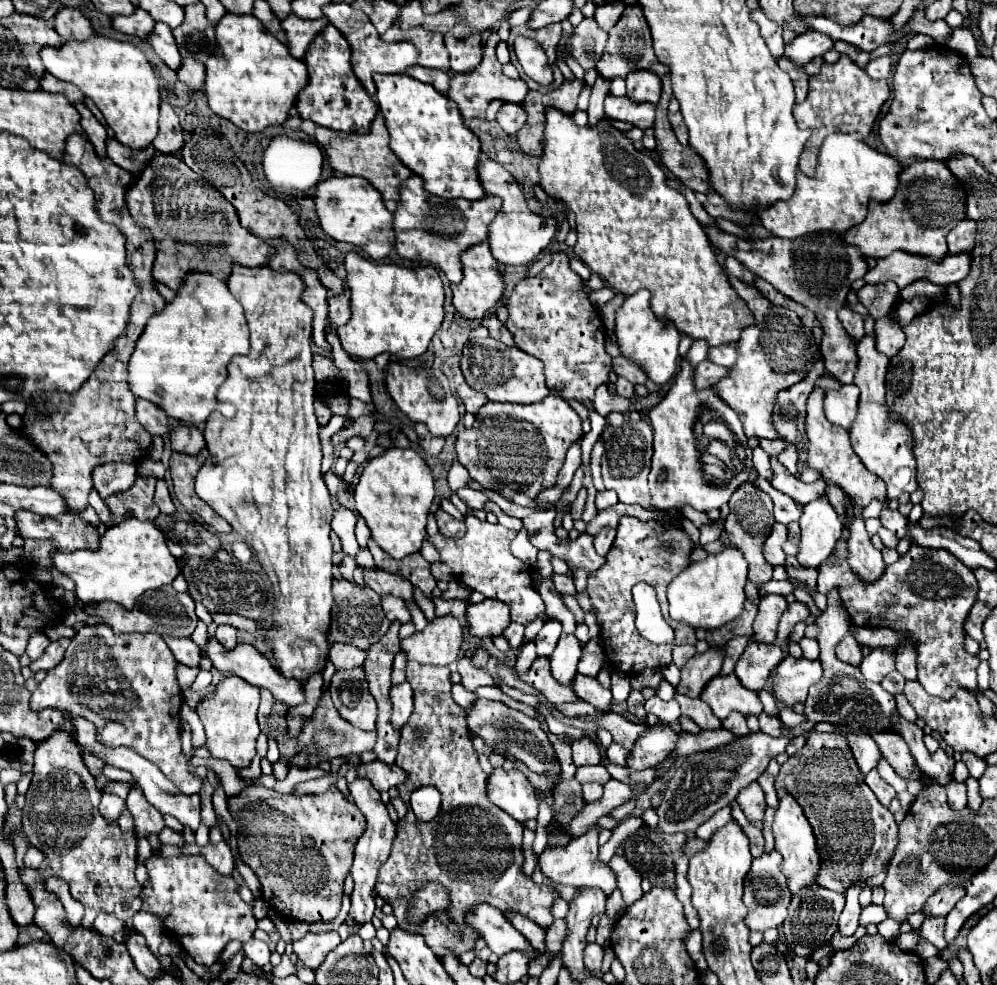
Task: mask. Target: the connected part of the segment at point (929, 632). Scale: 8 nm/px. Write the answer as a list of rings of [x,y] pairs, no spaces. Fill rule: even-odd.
[[[840,538],[836,542],[834,552],[822,566],[818,568],[818,582],[816,589],[820,594],[828,594],[834,588],[840,594],[840,600],[848,614],[852,616],[852,622],[858,626],[888,626],[892,630],[906,632],[908,638],[918,640],[918,678],[924,690],[932,696],[940,696],[944,700],[952,698],[952,694],[964,686],[970,690],[976,690],[976,668],[980,660],[964,650],[964,618],[968,616],[970,608],[976,602],[978,594],[978,582],[968,566],[964,566],[960,560],[952,558],[948,550],[924,550],[924,546],[910,546],[910,550],[900,556],[894,564],[886,568],[886,572],[876,582],[864,582],[856,578],[852,568],[848,566],[848,540]]]

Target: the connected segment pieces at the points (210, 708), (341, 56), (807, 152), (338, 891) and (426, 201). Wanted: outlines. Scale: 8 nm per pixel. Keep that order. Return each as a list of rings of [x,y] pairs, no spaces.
[[[238,676],[222,678],[212,694],[208,694],[196,708],[204,730],[206,730],[206,748],[214,758],[228,760],[234,768],[246,768],[256,756],[256,738],[260,734],[256,712],[260,704],[260,688],[244,682]]]
[[[328,24],[318,38],[308,48],[304,60],[308,64],[308,86],[300,92],[300,98],[296,100],[296,108],[304,120],[312,120],[320,126],[340,130],[340,132],[356,132],[356,134],[368,134],[372,126],[372,118],[378,114],[378,106],[372,96],[366,94],[364,86],[360,86],[356,74],[352,72],[350,64],[352,50],[348,46],[348,40],[336,30],[332,24]]]
[[[842,54],[836,64],[822,64],[822,70],[818,76],[810,78],[810,90],[808,98],[802,104],[794,106],[794,118],[800,126],[810,126],[814,130],[812,138],[808,140],[804,152],[800,154],[798,168],[812,176],[816,170],[816,156],[820,150],[822,140],[828,134],[844,132],[858,140],[866,140],[872,132],[872,126],[876,122],[876,116],[880,114],[882,104],[888,100],[890,88],[886,80],[872,80],[864,68],[860,68],[850,56]]]
[[[248,784],[240,794],[228,798],[228,810],[234,818],[250,822],[238,832],[238,850],[242,860],[256,872],[262,884],[262,900],[288,920],[302,920],[306,924],[330,922],[340,910],[340,898],[344,892],[344,878],[352,866],[354,844],[364,832],[364,816],[358,806],[348,800],[338,786],[330,786],[326,794],[278,794],[262,784]]]
[[[412,176],[408,178],[408,182],[402,184],[400,188],[400,202],[398,202],[398,210],[394,212],[394,228],[396,228],[396,252],[402,258],[414,260],[414,262],[428,262],[438,266],[446,278],[452,284],[458,284],[462,278],[462,266],[460,266],[460,254],[464,254],[464,250],[486,242],[488,240],[488,224],[492,224],[492,218],[496,218],[496,214],[500,212],[502,206],[502,198],[496,196],[486,196],[482,200],[464,200],[464,198],[440,198],[436,194],[428,194],[428,190],[424,190],[424,180],[420,176]]]

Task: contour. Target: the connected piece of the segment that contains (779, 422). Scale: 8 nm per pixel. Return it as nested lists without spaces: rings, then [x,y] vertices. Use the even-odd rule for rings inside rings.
[[[818,360],[810,374],[798,382],[796,386],[790,386],[788,390],[778,392],[774,410],[772,410],[772,424],[778,432],[780,440],[786,444],[804,446],[804,430],[806,430],[806,400],[808,394],[814,390],[814,382],[824,374],[824,362]]]

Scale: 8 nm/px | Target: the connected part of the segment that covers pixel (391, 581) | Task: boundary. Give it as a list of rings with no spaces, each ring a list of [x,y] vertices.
[[[360,566],[360,570],[364,572],[364,582],[376,592],[376,594],[394,594],[398,598],[412,598],[412,584],[406,580],[406,578],[400,578],[400,574],[392,574],[388,570],[382,570],[382,568],[364,568]]]

